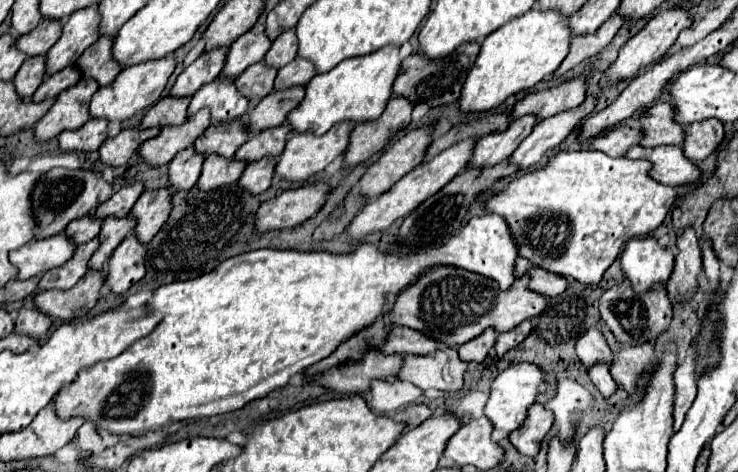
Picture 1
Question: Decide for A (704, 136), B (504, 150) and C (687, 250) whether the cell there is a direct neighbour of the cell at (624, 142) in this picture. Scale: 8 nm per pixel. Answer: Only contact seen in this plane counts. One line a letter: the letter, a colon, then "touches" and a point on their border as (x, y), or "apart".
A: apart
B: apart
C: apart

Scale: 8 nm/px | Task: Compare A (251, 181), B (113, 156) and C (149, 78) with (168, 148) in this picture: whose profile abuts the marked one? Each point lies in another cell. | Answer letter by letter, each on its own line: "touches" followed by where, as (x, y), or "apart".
A: apart
B: touches (148, 139)
C: apart

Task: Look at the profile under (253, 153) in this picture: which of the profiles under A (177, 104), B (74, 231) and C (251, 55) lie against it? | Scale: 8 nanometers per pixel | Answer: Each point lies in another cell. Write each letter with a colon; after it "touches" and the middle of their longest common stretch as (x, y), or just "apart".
A: apart
B: apart
C: apart

